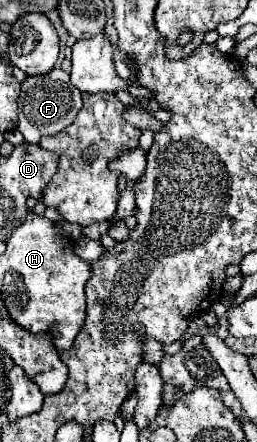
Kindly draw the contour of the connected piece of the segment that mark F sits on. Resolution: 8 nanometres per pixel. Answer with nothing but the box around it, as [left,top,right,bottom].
[17,68,83,144]

